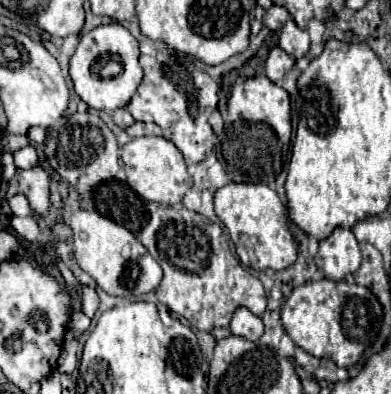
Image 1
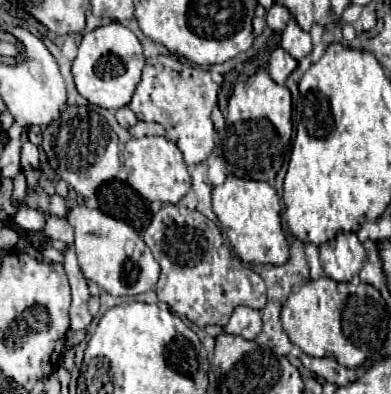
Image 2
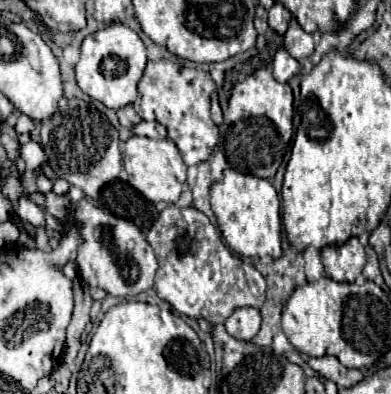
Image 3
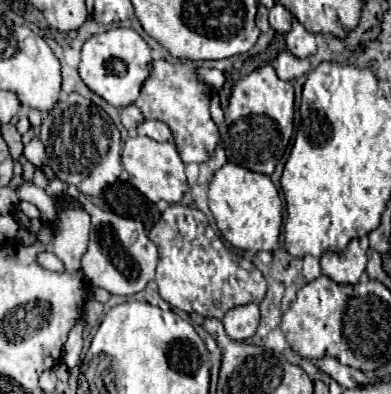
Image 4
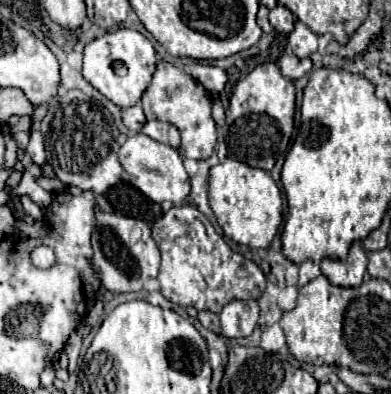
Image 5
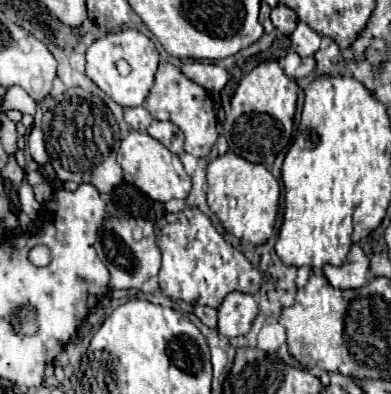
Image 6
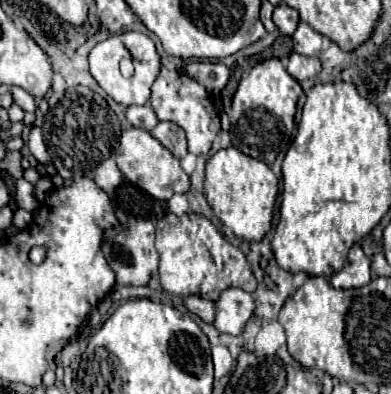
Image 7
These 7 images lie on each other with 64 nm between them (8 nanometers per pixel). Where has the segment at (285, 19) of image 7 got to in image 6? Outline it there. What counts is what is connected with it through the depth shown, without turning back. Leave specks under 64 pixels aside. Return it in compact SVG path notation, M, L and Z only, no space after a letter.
M278 4L278 6L272 10L270 18L272 18L272 24L276 26L276 30L280 30L282 34L292 34L294 28L296 28L296 24L298 24L296 12L290 10L290 8L284 6L284 4Z

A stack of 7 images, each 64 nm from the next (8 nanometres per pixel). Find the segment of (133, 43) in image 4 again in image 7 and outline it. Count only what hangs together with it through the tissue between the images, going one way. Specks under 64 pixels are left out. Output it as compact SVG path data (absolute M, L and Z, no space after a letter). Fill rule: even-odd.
M124 32L124 34L114 34L108 40L98 42L90 54L88 54L88 62L90 62L90 74L94 76L94 80L100 84L100 88L114 98L118 104L122 106L132 106L132 104L146 104L150 100L150 86L154 84L158 70L160 70L160 56L156 52L154 42L142 34L142 32ZM130 56L134 62L134 76L132 78L124 78L118 70L118 62L120 58Z

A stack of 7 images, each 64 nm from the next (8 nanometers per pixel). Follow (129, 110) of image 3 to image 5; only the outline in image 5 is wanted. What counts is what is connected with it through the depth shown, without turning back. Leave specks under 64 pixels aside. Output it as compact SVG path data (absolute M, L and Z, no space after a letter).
M142 108L124 110L124 112L122 112L122 122L124 122L124 126L126 126L130 132L140 130L140 126L144 124L144 112L142 112Z

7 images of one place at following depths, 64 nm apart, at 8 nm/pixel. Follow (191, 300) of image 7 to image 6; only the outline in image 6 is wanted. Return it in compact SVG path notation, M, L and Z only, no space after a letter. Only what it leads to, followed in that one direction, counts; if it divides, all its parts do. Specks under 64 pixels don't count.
M194 306L194 314L202 320L202 324L206 324L208 328L216 328L218 324L218 314L214 308L210 306Z

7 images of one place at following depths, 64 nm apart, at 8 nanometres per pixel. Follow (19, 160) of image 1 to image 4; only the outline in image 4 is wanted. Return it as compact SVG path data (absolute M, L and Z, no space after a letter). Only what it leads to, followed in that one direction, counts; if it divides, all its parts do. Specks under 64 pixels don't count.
M32 138L32 142L28 142L28 144L24 146L24 156L26 156L28 162L32 162L36 168L40 168L42 162L44 162L44 158L46 158L42 142L40 142L38 138Z

